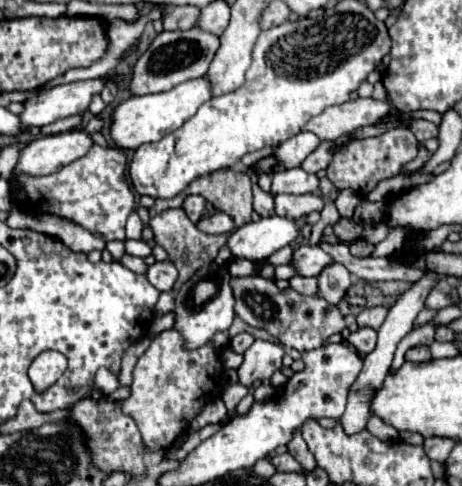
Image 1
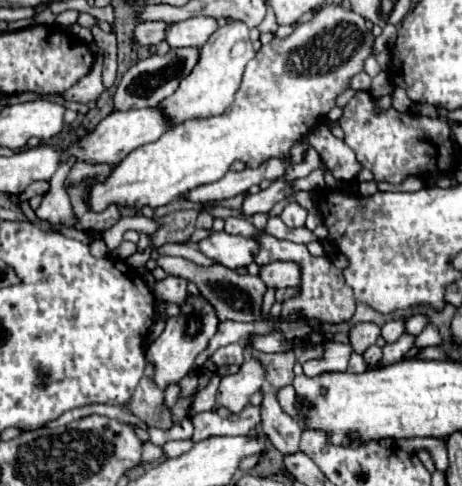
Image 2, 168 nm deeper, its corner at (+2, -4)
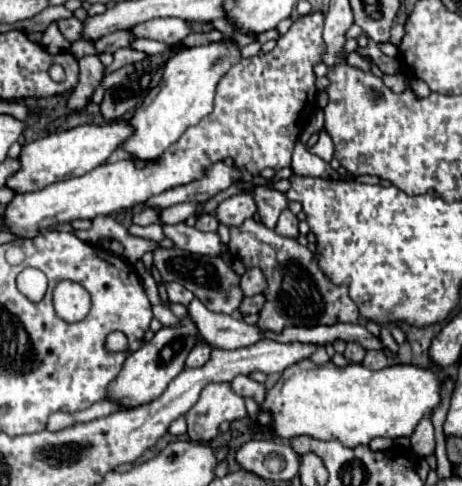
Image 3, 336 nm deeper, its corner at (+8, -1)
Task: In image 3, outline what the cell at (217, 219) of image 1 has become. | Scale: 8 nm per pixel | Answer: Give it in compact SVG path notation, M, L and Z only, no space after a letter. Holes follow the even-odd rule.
M246 219L240 227L230 227L230 245L228 251L234 259L240 259L246 269L258 267L268 287L264 291L266 303L260 309L260 317L256 327L260 331L282 331L286 327L316 327L316 325L332 325L332 323L356 323L358 307L348 297L348 289L334 285L318 267L314 253L300 245L296 239L282 237L274 229L264 227L254 219Z

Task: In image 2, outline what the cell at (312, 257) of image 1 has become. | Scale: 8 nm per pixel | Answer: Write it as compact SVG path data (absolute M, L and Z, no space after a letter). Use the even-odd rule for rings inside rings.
M272 262L262 266L260 278L266 282L266 286L272 288L288 288L298 286L302 276L302 268L296 262Z

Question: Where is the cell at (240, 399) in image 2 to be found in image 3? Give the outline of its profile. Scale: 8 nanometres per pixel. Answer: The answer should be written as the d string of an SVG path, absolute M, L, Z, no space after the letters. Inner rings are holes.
M210 383L208 387L204 387L198 403L186 413L188 435L190 435L190 439L196 441L196 443L210 443L212 439L218 437L218 433L220 433L220 423L224 423L224 421L234 421L234 419L242 419L242 417L246 417L244 399L230 389L230 383Z

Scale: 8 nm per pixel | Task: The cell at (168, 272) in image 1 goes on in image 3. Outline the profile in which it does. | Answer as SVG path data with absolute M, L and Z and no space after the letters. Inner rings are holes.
M168 283L166 289L168 289L168 299L170 299L170 303L188 305L188 303L194 299L194 295L192 295L188 289L184 289L180 283Z

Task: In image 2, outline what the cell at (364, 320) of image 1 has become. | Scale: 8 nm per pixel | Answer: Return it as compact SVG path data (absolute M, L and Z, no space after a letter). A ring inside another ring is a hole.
M360 322L356 326L352 326L350 330L350 342L352 348L356 352L364 352L368 346L372 346L376 342L376 338L380 336L380 326L374 322Z

